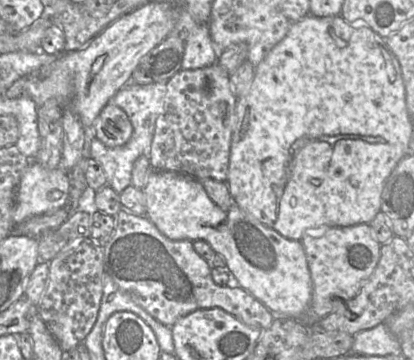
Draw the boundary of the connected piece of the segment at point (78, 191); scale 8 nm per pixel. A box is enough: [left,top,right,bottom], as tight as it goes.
[64,125,96,213]

